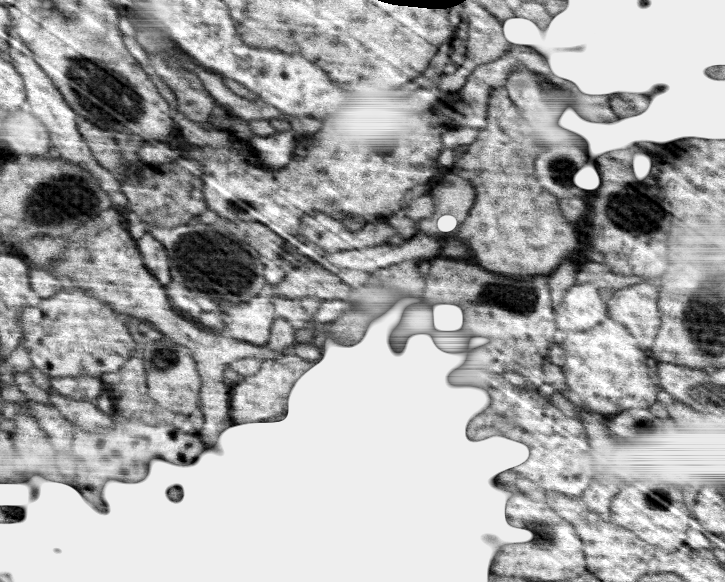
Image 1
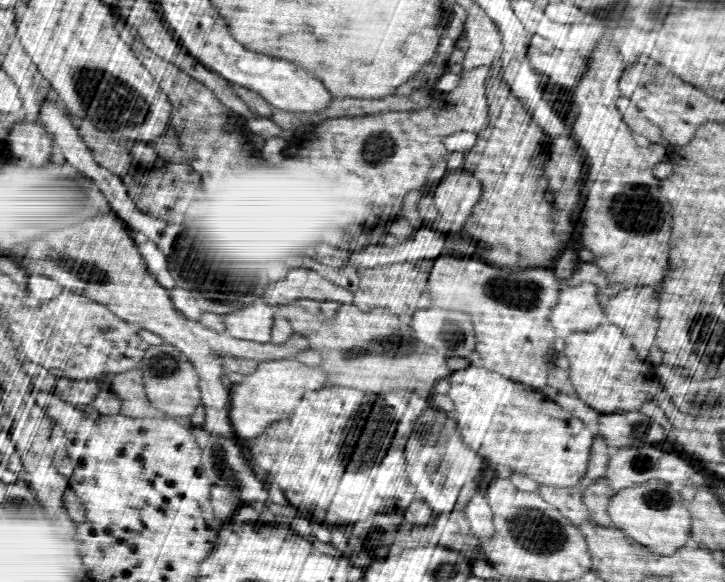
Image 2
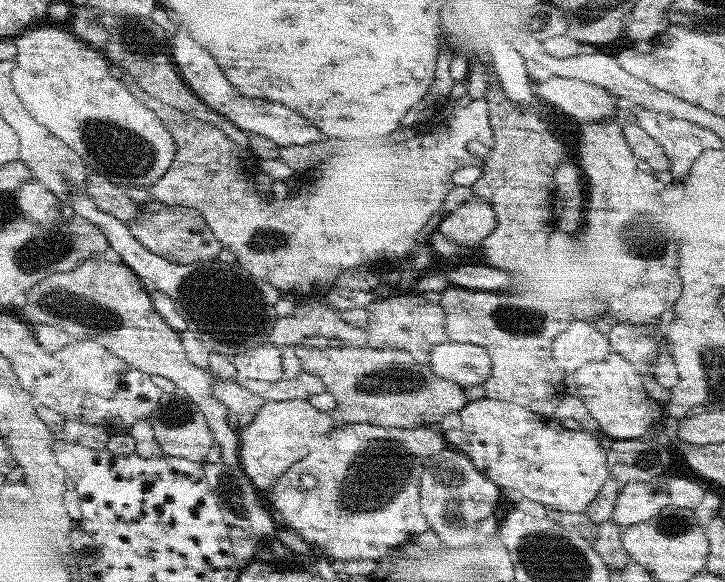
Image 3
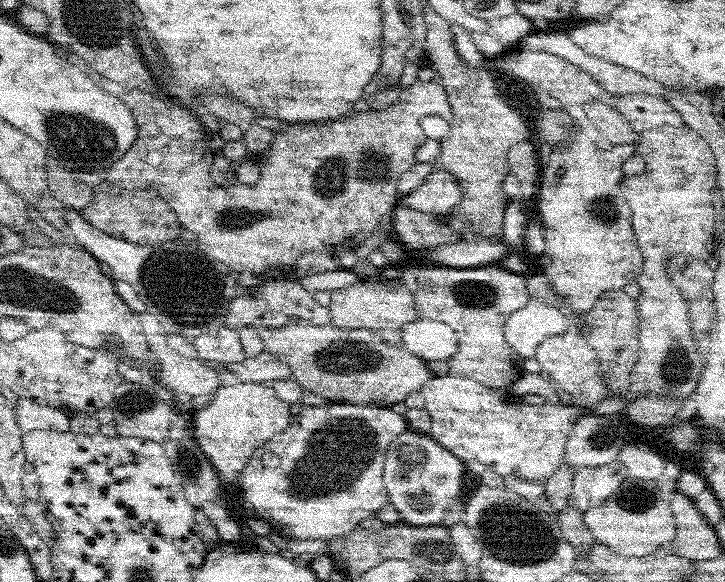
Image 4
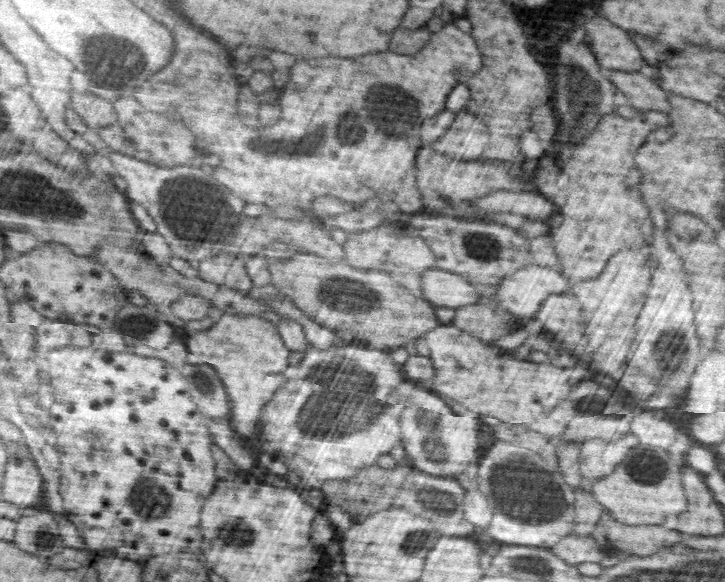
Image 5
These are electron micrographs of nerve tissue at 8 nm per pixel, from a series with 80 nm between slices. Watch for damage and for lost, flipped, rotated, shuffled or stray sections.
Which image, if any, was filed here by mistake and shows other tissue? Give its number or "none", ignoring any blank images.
none

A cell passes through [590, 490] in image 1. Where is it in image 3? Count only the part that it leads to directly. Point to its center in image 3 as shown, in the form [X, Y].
[609, 546]

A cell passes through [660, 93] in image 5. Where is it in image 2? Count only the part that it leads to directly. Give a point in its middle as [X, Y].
[634, 119]

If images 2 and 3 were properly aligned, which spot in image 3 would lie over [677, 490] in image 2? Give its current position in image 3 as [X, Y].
[692, 515]

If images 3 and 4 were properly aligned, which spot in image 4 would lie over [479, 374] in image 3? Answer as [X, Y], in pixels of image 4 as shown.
[439, 351]

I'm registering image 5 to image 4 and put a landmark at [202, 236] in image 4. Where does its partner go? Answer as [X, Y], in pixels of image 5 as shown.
[219, 162]

